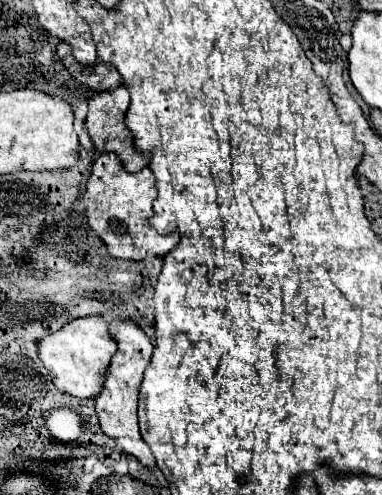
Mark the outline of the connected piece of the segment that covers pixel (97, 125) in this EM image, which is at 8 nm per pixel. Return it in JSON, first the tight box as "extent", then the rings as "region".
{"extent":[86,86,148,172],"region":[[[124,86],[110,90],[110,92],[100,92],[88,100],[88,116],[86,116],[86,128],[90,134],[90,140],[96,150],[100,152],[114,152],[118,154],[122,166],[126,172],[140,172],[148,164],[148,156],[142,156],[134,150],[132,146],[132,136],[130,130],[124,124],[124,114],[128,110],[128,90]]]}

